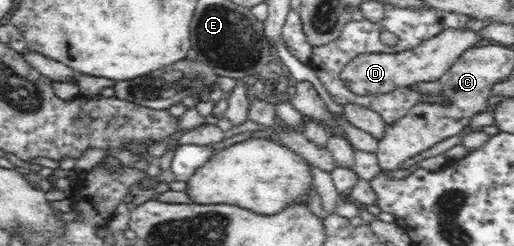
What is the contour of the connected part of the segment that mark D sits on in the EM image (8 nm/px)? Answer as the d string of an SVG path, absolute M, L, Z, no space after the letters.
M447 28L441 31L441 34L421 42L413 50L391 54L360 54L345 65L340 79L345 88L359 96L387 94L387 92L393 92L395 88L412 88L419 82L433 82L441 78L465 50L489 43L486 38L482 38L476 32L477 30L464 30L464 28Z

